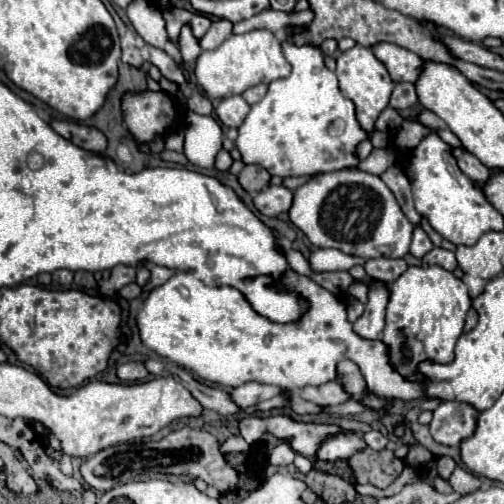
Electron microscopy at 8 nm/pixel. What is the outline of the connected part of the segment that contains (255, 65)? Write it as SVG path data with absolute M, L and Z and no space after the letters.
M254 29L244 35L228 37L218 49L202 51L196 61L196 81L210 99L224 99L240 95L258 83L270 83L290 75L290 63L282 55L280 39L266 31Z

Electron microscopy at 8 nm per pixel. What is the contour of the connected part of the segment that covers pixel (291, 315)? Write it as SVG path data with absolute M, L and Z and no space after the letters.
M266 287L264 293L246 293L246 299L256 313L268 317L274 323L298 321L306 311L306 303L296 293L282 293L274 287Z

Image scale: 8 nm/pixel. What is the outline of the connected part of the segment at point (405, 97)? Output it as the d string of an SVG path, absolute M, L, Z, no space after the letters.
M396 83L396 89L394 89L392 99L390 99L390 107L406 109L406 107L412 107L416 103L418 103L416 87L412 83Z

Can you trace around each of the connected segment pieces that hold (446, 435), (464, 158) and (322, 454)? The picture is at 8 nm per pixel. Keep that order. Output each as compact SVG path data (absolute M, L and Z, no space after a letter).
M444 401L438 405L438 409L434 409L434 417L428 425L430 435L442 445L458 447L462 439L474 433L476 417L478 411L468 403Z
M454 147L452 153L454 153L454 159L458 161L458 167L462 169L462 173L466 173L472 181L482 183L482 181L488 179L490 169L484 167L484 165L482 165L472 153L468 153L464 147Z
M362 433L354 435L334 435L324 441L324 445L318 451L318 459L324 461L336 461L336 459L348 459L352 453L364 449L366 443L362 441Z

